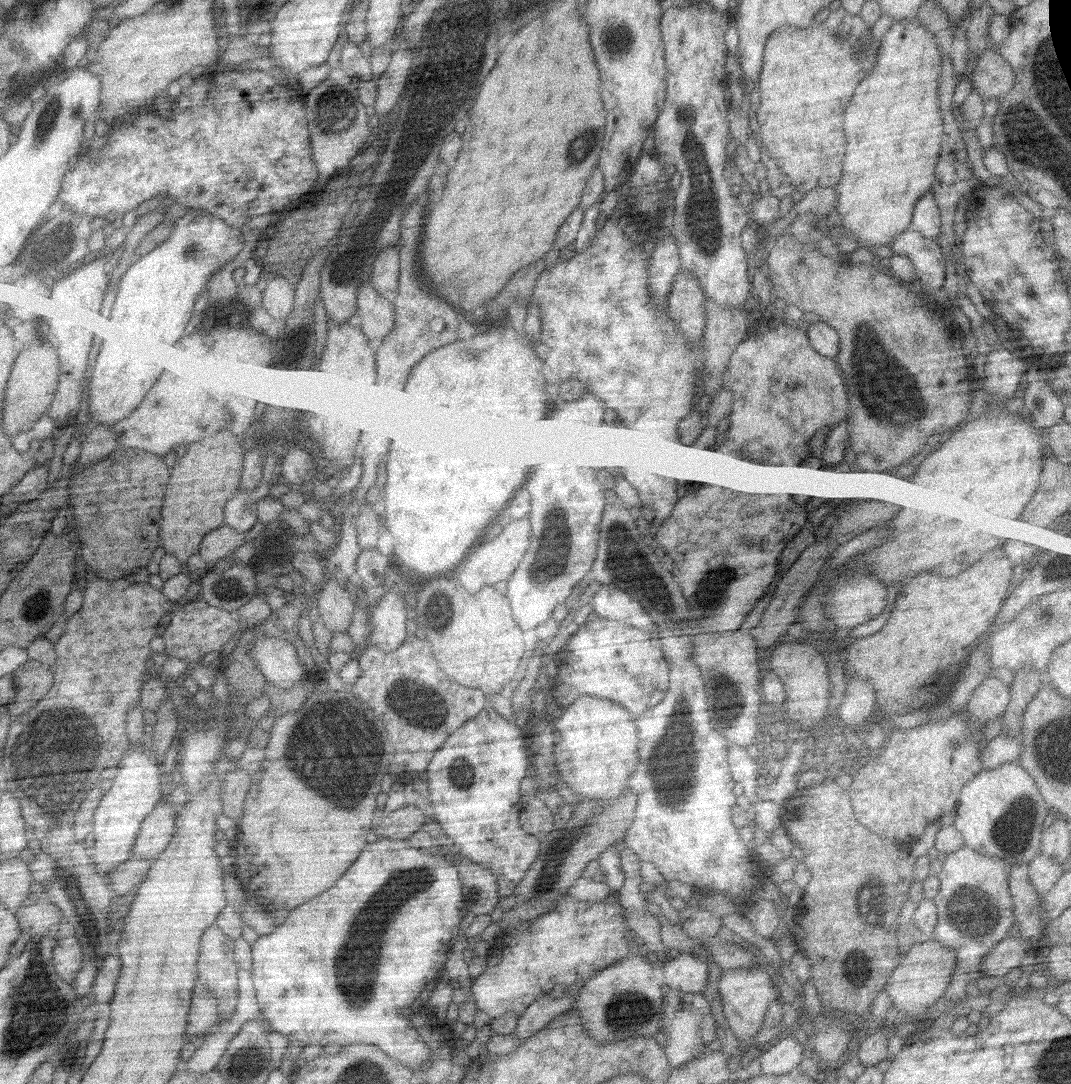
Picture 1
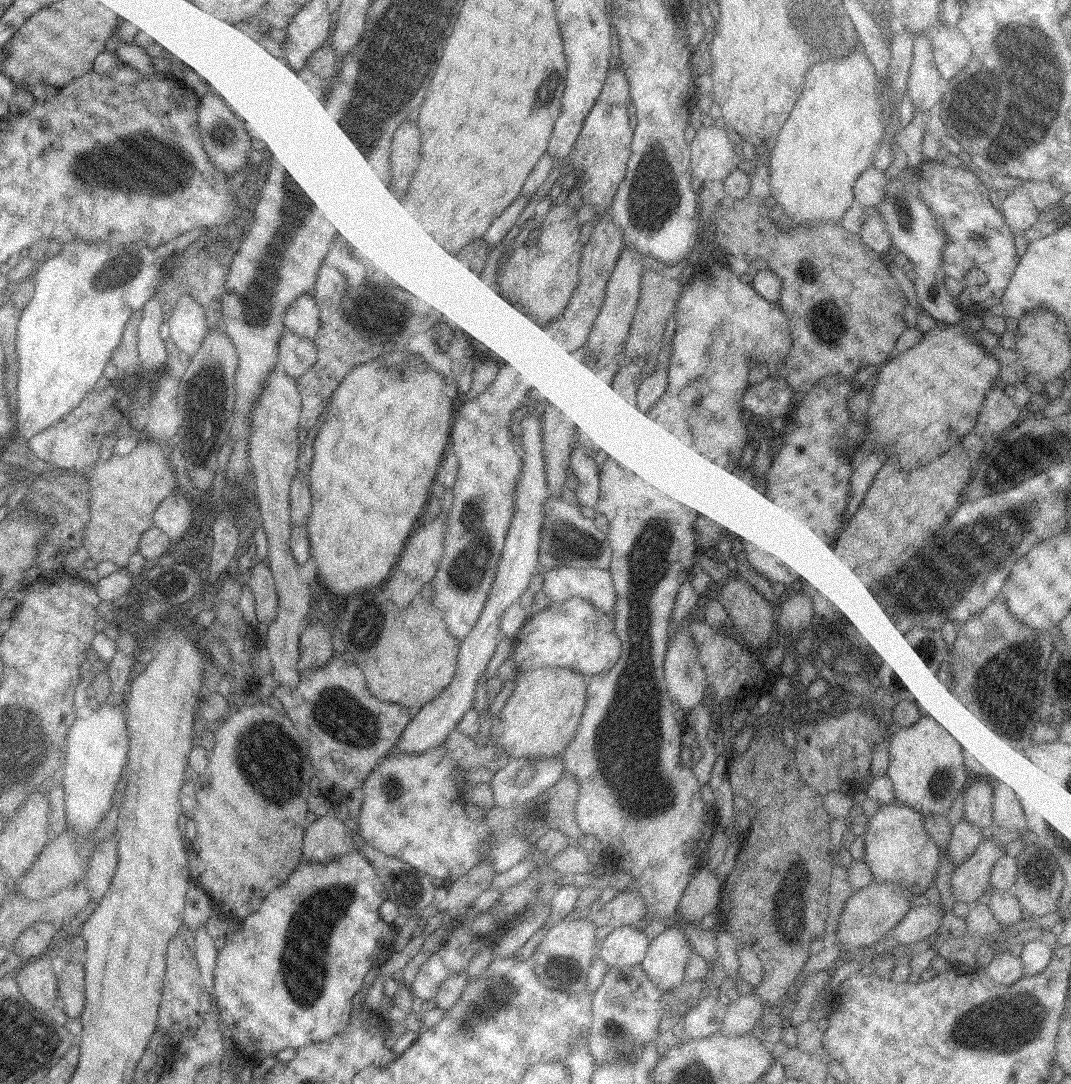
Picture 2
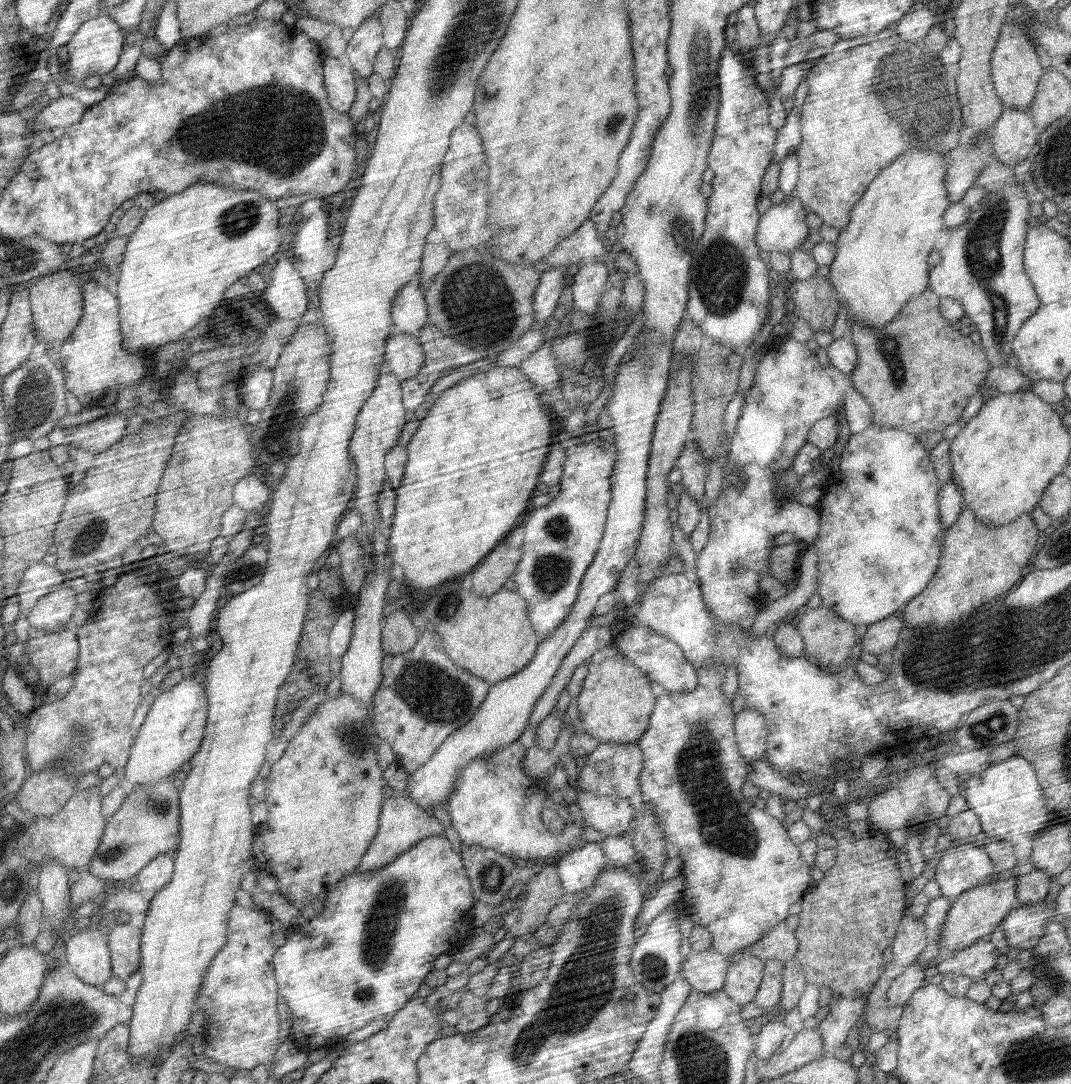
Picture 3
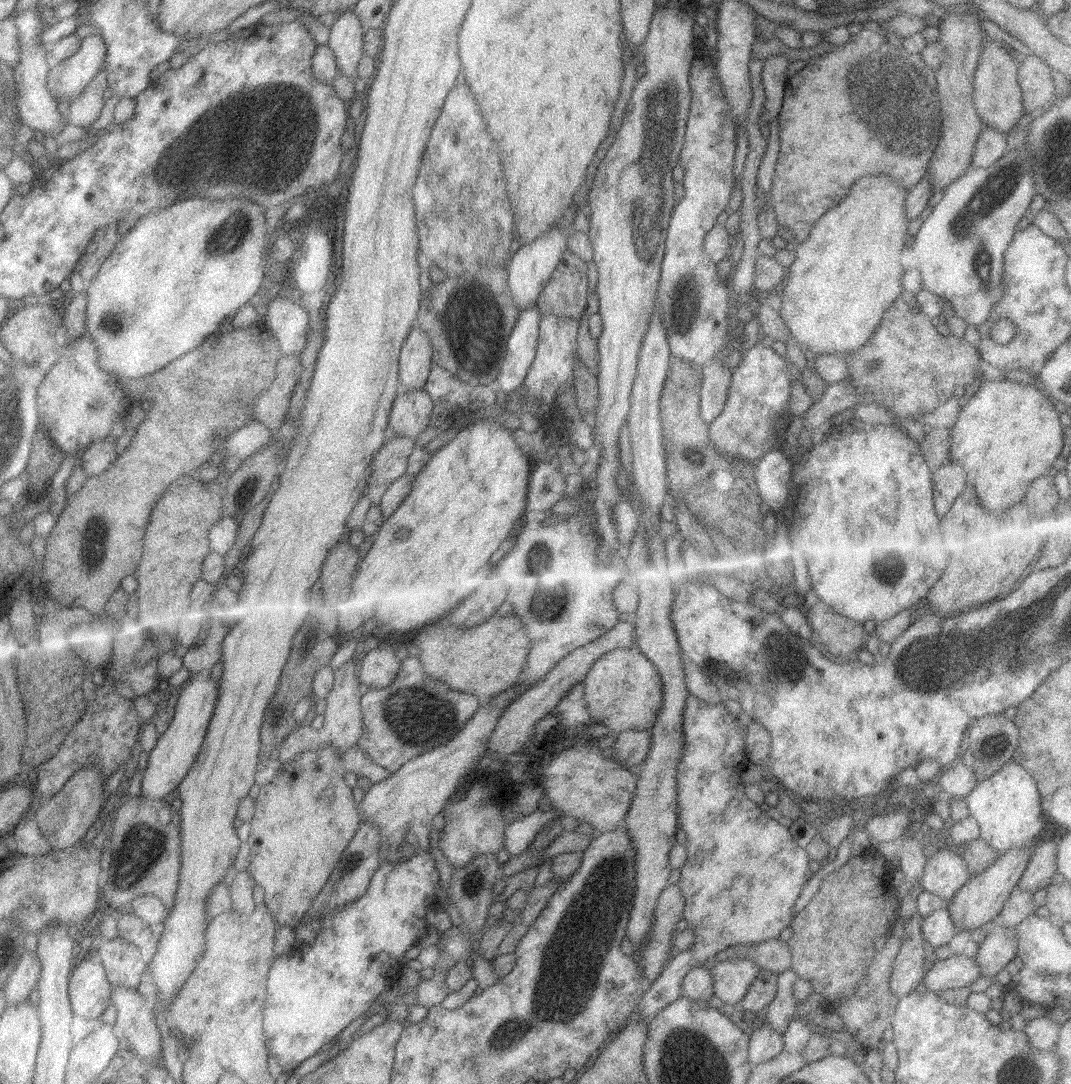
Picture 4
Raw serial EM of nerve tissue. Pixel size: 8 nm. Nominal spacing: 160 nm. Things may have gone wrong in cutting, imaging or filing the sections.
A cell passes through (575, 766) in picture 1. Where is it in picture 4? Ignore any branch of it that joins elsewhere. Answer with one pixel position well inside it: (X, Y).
(625, 690)

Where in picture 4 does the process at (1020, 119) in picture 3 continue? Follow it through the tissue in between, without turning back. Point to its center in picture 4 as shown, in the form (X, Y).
(992, 145)

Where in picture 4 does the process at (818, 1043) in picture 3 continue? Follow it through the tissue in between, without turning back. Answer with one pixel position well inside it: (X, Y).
(762, 1083)

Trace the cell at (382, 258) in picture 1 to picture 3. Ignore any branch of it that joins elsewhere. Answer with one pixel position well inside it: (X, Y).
(409, 312)

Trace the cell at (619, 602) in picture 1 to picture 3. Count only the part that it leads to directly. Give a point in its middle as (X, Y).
(814, 717)

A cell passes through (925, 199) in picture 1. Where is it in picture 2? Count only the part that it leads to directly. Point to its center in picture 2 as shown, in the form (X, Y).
(870, 190)

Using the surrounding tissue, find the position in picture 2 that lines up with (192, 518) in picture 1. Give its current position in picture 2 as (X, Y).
(129, 522)

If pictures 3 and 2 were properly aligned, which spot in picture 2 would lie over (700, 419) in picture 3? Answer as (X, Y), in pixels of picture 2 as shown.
(625, 367)

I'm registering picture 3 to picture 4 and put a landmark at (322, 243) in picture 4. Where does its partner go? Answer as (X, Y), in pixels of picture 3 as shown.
(325, 229)

